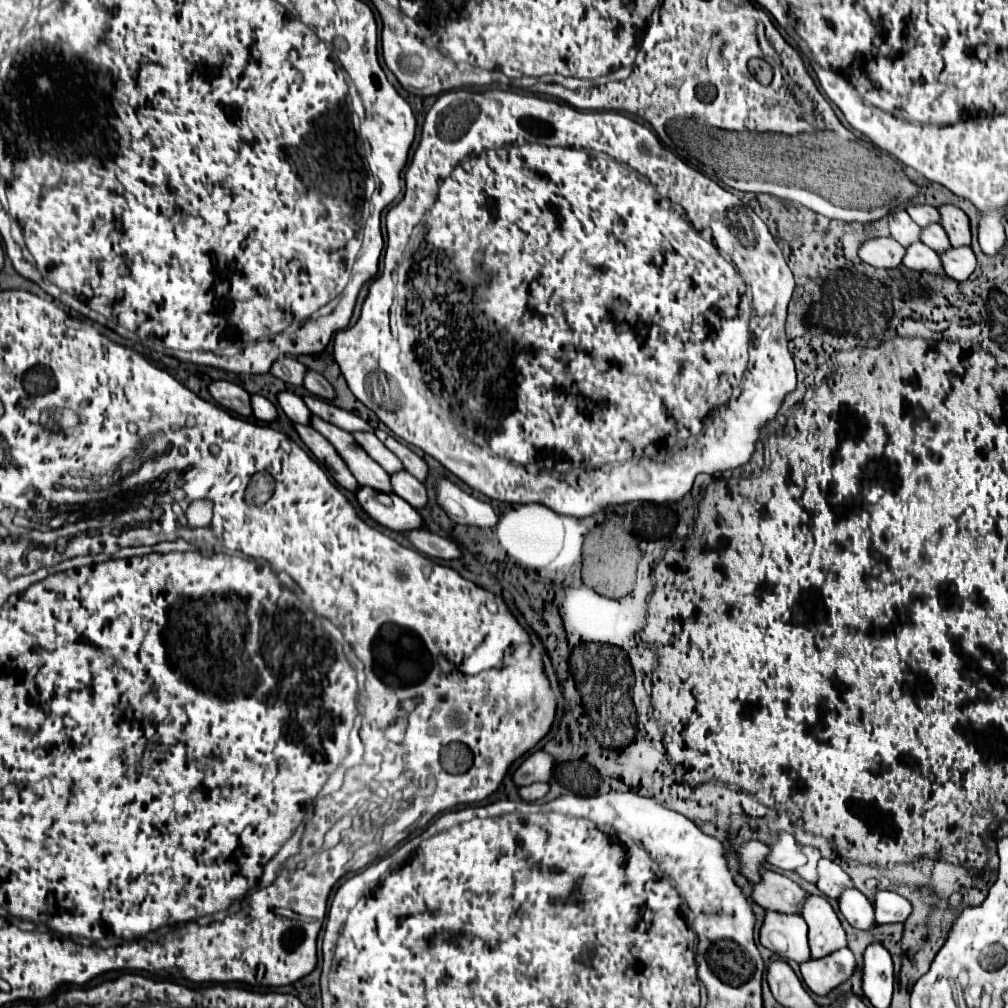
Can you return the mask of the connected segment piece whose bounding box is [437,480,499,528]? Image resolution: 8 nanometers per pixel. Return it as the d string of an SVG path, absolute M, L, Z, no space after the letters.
M441 480L441 484L437 484L437 502L457 524L491 528L499 520L489 502L471 498L471 494L463 492L449 480Z

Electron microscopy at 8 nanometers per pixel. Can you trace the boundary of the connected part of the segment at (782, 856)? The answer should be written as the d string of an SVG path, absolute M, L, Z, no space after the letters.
M781 834L769 850L771 850L769 864L779 866L781 870L787 870L787 872L793 872L807 862L807 856L801 852L799 844L791 834Z

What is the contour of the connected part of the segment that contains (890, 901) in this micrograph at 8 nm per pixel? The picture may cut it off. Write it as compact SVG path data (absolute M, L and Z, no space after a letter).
M895 892L875 894L875 920L879 924L903 924L911 914L911 902Z

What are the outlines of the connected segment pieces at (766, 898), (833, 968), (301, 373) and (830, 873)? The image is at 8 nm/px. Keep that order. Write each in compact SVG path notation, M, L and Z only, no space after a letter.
M763 870L763 880L753 884L753 900L765 910L781 914L801 914L803 902L809 898L809 892L803 890L791 878Z
M845 948L837 950L837 954L829 954L829 958L805 962L805 966L801 966L801 976L813 994L827 996L853 976L855 966L857 962L853 952Z
M283 356L279 358L273 366L271 366L271 374L281 378L283 382L287 384L293 384L293 386L301 386L303 384L303 378L305 378L305 372L307 368L297 362L295 358L289 358L289 356Z
M823 858L823 860L819 860L819 880L817 880L817 888L825 896L829 896L833 900L839 900L841 894L843 894L843 890L853 888L853 882L843 872L843 868L839 864Z

